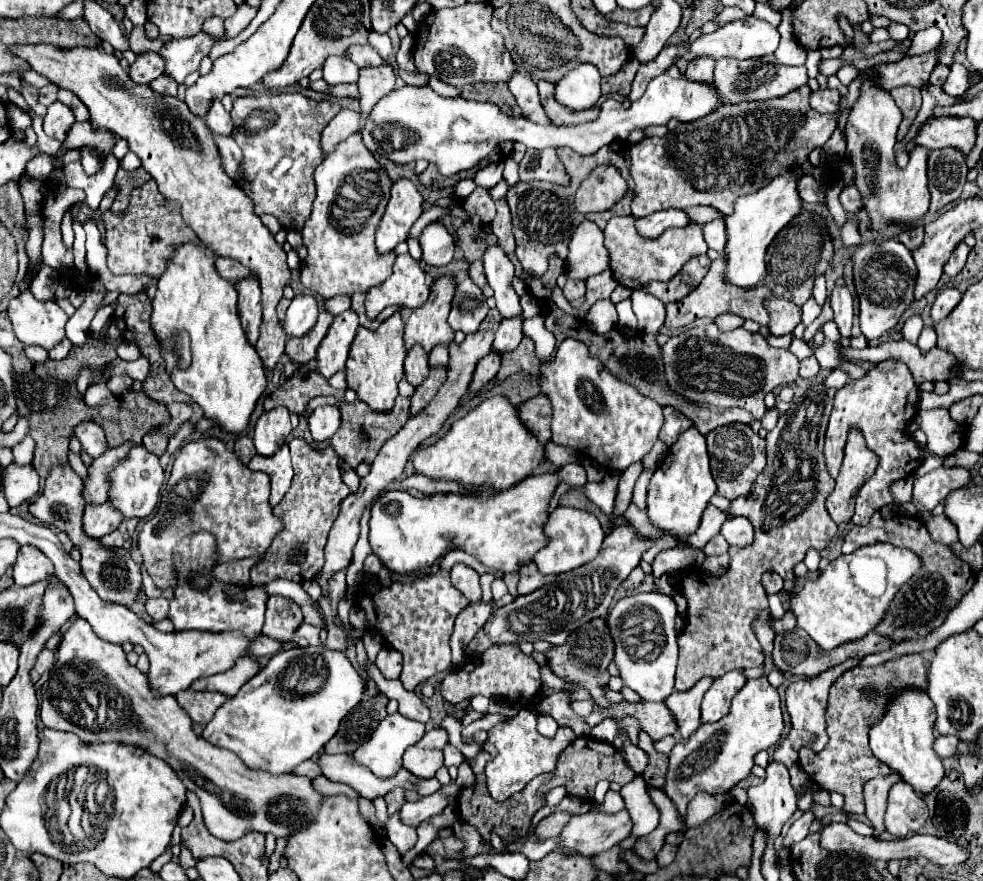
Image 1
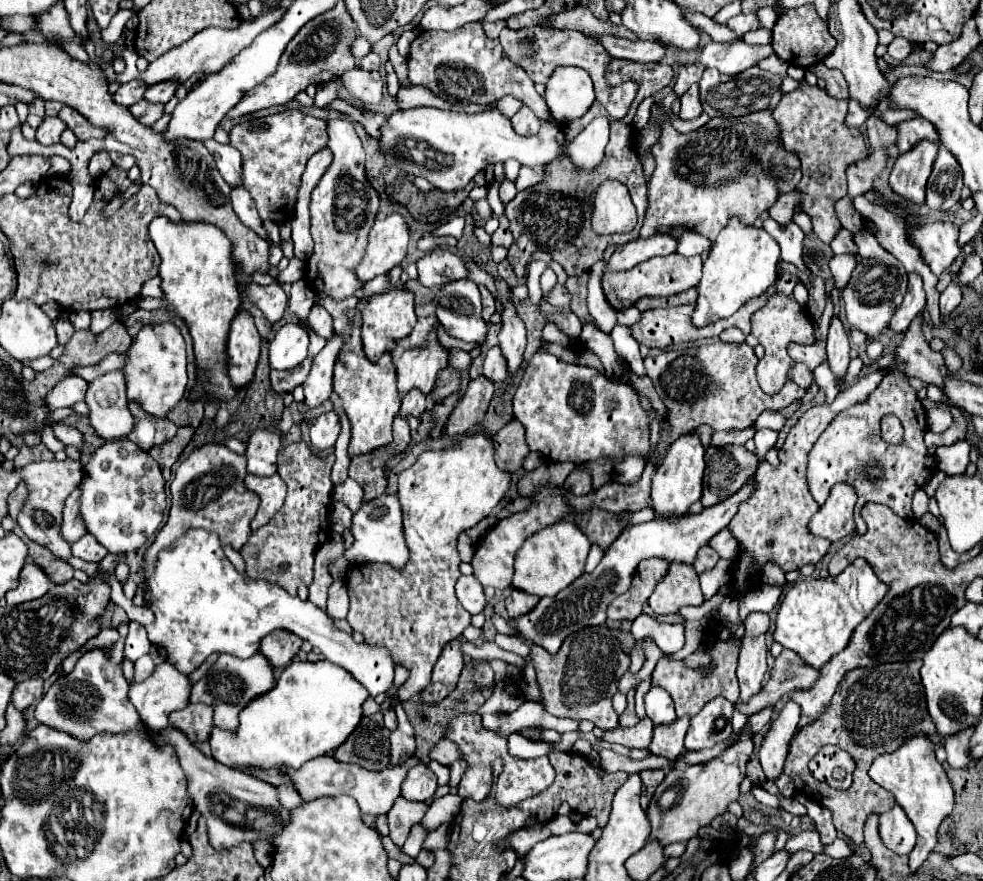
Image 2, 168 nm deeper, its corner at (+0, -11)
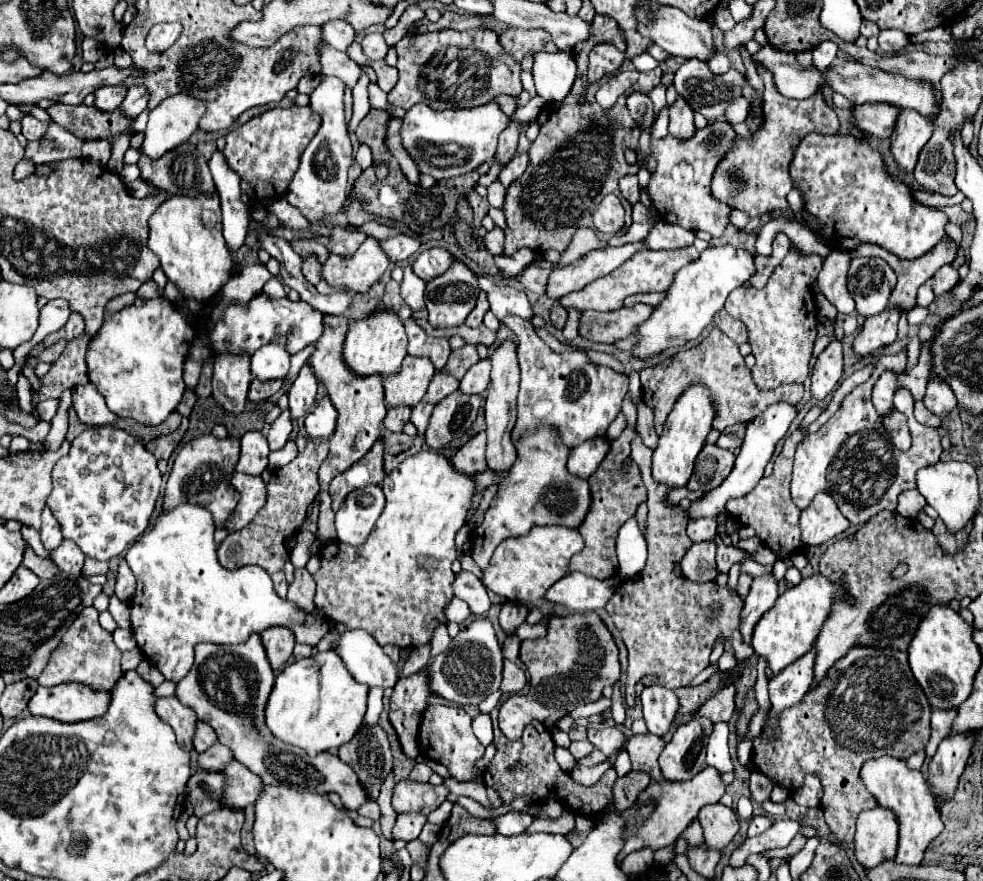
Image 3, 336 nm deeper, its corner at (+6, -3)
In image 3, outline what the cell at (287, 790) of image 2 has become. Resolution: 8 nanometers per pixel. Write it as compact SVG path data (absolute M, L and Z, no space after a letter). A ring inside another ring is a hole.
M231 761L225 769L225 779L227 787L223 791L223 803L233 809L245 809L247 805L257 803L257 795L261 795L261 787L265 783L261 781L259 775L253 775L243 763Z

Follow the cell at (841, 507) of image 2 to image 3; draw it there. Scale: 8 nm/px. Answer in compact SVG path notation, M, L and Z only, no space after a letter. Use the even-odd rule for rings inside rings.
M815 495L813 503L801 511L801 537L805 545L821 545L843 533L851 523L841 515L831 495Z

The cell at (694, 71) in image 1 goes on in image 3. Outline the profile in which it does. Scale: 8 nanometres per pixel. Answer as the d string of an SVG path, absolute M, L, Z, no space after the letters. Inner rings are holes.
M681 95L677 97L677 101L669 107L669 133L681 139L687 139L693 135L695 125L693 125L693 109L689 107L689 103L685 103L685 99L681 99Z

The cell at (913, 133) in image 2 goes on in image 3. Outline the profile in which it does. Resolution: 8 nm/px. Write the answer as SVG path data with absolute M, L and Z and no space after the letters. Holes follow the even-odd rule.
M875 103L875 105L859 105L853 111L855 125L879 139L889 139L893 135L893 127L897 123L897 115L901 109L889 103Z

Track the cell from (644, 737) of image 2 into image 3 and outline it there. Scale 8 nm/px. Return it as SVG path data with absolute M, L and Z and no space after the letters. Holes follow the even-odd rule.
M607 725L603 729L589 729L589 741L599 747L605 755L615 753L617 749L625 747L625 733L621 725Z

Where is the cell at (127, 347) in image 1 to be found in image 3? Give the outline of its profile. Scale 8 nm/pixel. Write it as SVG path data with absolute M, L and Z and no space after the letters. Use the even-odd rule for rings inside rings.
M87 383L87 387L75 387L73 389L73 407L81 419L81 423L91 427L103 427L117 423L117 415L105 407L105 397L93 387L93 383Z

